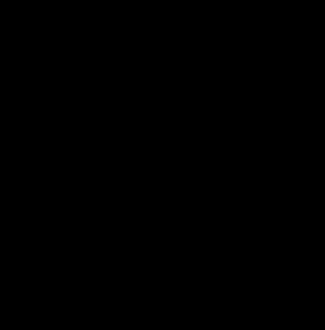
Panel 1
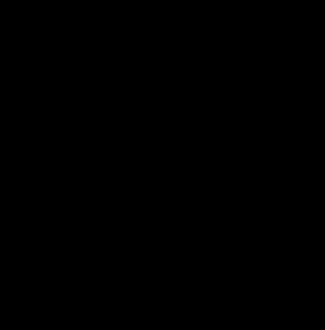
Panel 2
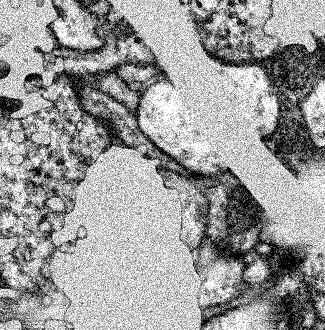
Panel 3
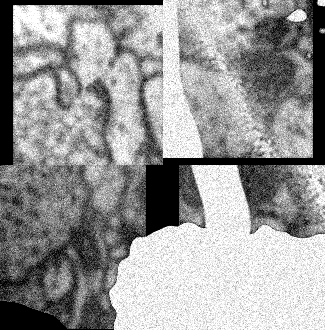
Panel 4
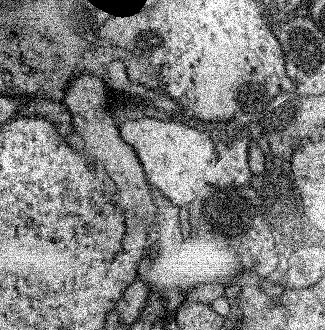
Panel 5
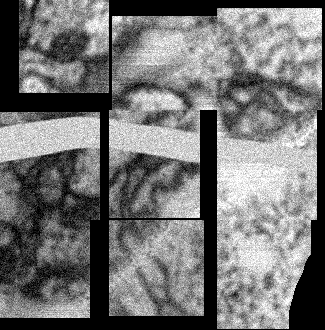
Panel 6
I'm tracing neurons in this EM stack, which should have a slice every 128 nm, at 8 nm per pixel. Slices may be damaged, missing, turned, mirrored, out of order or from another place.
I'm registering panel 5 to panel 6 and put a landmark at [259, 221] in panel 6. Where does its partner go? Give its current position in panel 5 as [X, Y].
[7, 220]

